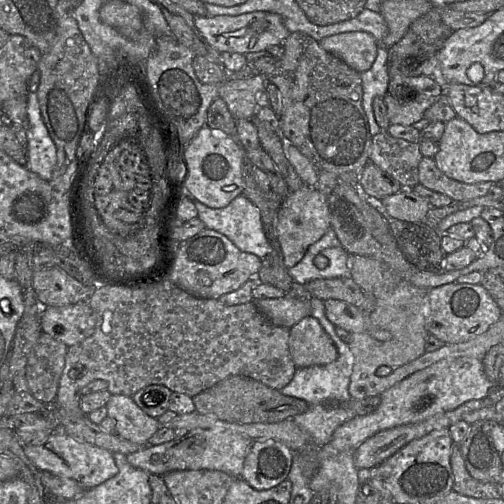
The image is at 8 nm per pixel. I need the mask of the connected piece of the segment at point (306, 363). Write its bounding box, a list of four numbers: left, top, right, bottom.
[288,315,338,368]

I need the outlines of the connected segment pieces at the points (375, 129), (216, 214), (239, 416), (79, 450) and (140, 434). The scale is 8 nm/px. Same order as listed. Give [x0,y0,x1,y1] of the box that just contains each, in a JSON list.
[[360,44,388,136],[193,195,272,258],[192,376,308,424],[23,430,118,490],[106,395,161,445]]

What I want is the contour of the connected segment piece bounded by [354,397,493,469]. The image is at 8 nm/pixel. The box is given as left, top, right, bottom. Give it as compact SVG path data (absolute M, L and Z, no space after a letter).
M485 397L479 400L470 400L458 406L454 410L436 414L426 420L411 424L400 425L394 428L380 431L375 435L371 436L370 438L366 439L354 451L354 465L357 469L371 469L375 466L378 466L412 440L422 438L435 430L449 428L456 422L463 420L465 415L487 407L493 407L493 401L490 398Z

